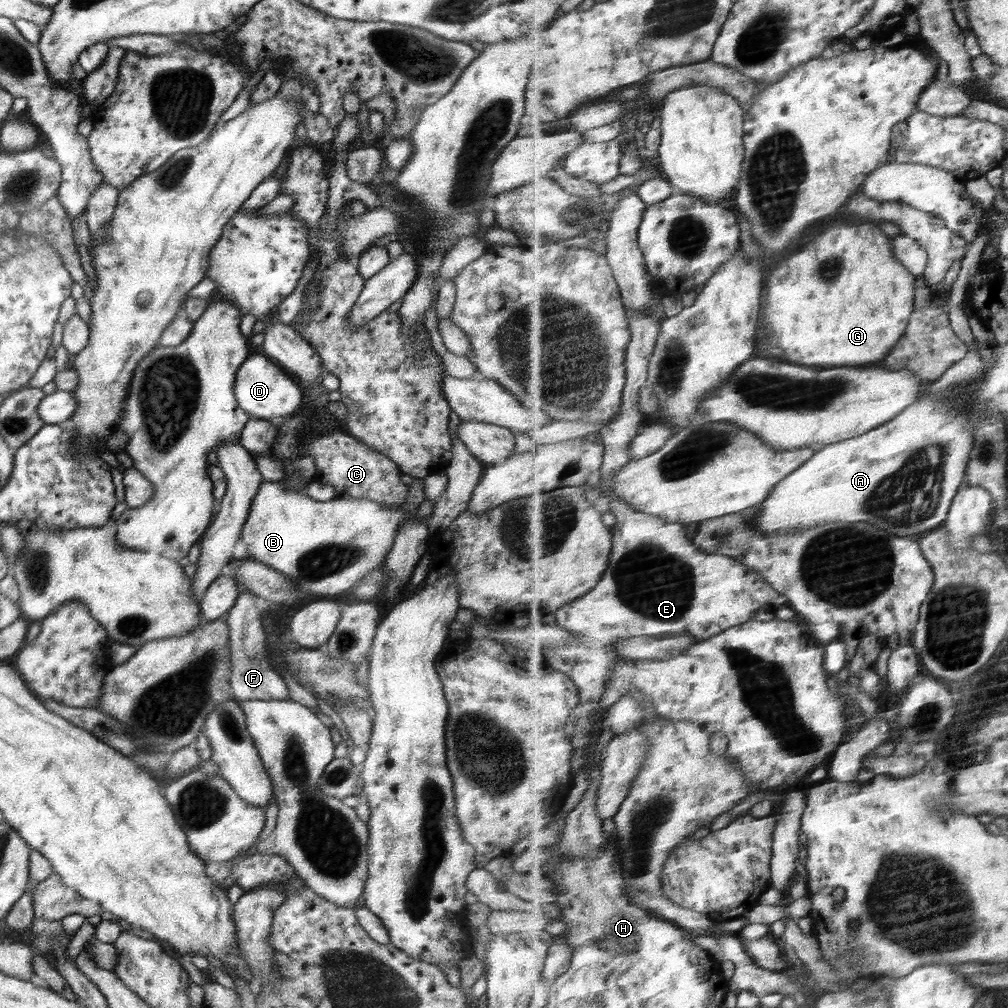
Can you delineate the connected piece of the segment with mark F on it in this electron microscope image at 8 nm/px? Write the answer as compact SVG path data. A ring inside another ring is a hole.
M237 583L240 595L236 597L232 609L228 610L226 623L229 626L232 674L229 680L234 699L286 700L290 698L288 686L279 671L273 666L266 650L266 630L262 624L262 611L256 606L256 595L248 587Z

